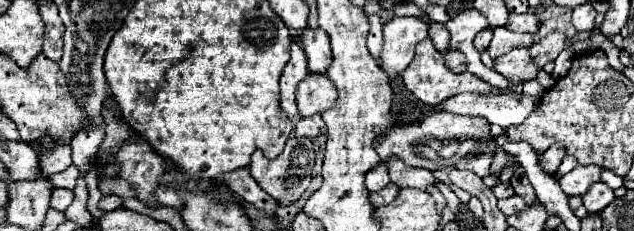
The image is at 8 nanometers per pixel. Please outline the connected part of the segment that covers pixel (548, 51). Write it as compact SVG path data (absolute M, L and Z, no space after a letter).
M551 33L543 39L539 39L533 49L529 49L531 59L537 67L545 67L549 61L555 61L555 57L565 49L565 33Z

